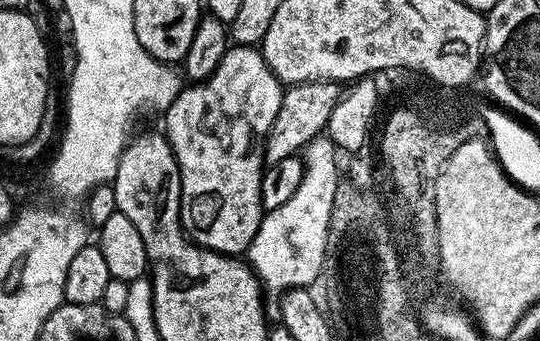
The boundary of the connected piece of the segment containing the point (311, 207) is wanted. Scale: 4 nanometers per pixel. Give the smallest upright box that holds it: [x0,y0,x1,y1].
[245,136,341,292]

